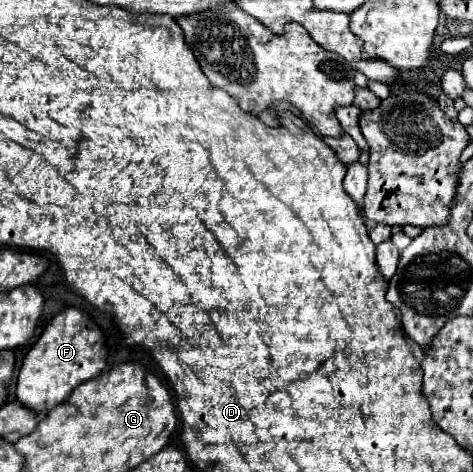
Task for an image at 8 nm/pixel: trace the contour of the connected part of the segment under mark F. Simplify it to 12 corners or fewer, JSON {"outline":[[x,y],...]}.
{"outline":[[78,308],[24,356],[16,396],[46,414],[106,366],[102,330]]}

